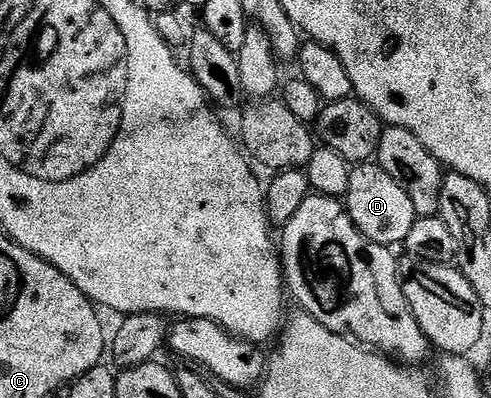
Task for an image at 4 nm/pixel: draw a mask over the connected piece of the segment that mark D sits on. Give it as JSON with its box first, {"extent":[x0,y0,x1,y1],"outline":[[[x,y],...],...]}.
{"extent":[343,161,419,248],"outline":[[[376,161],[358,163],[352,168],[343,202],[359,233],[388,248],[392,248],[393,243],[404,244],[407,233],[411,233],[411,225],[419,218],[415,205],[411,205],[411,197],[407,197],[407,189],[403,189],[403,185]]]}

